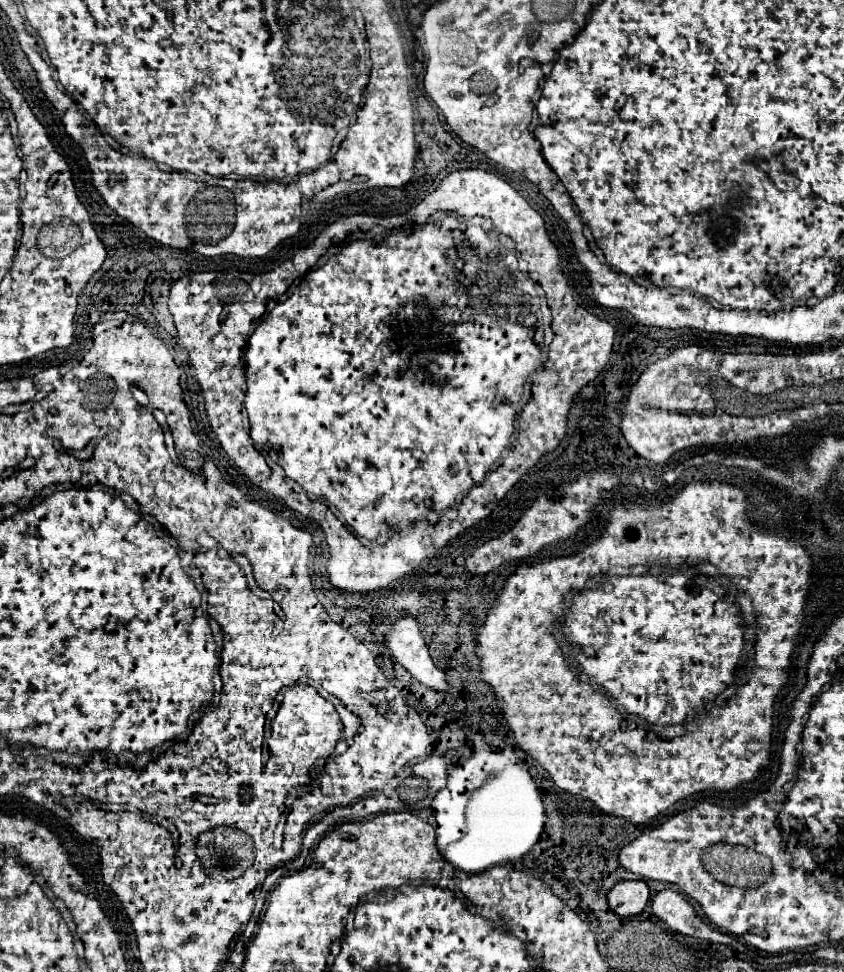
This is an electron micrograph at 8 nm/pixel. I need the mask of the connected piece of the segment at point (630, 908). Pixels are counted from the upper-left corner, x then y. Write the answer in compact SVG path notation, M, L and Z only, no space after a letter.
M632 880L632 882L618 882L610 892L608 892L608 902L610 908L620 916L638 916L644 912L646 904L650 900L650 890L642 880Z

